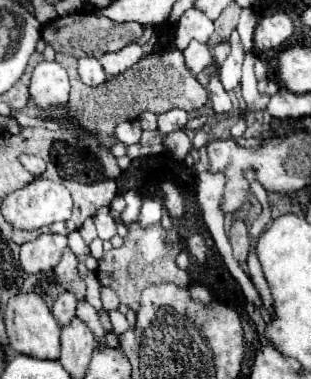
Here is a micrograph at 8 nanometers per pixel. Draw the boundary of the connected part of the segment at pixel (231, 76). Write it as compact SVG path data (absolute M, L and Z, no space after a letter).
M233 32L231 36L231 54L221 64L221 82L227 92L235 90L241 84L241 64L243 64L243 50L239 44L239 34Z

